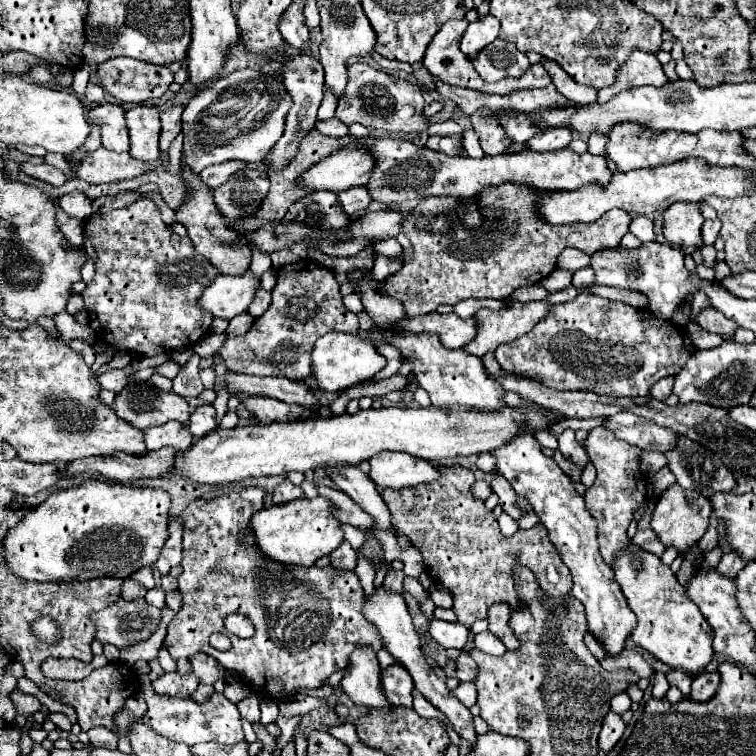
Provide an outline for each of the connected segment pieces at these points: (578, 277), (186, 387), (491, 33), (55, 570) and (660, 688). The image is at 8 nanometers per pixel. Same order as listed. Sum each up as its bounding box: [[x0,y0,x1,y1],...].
[[572,268,594,288],[172,354,204,398],[460,14,500,58],[4,480,170,582],[652,672,670,698]]

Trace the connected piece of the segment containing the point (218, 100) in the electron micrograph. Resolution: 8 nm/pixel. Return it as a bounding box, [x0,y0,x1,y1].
[180,68,292,174]

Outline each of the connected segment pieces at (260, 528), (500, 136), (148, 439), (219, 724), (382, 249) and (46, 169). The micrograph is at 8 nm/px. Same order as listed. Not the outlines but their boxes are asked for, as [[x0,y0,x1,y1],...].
[[250,496,344,568],[470,110,514,156],[144,422,192,450],[142,686,244,746],[374,240,402,256],[20,162,66,186]]

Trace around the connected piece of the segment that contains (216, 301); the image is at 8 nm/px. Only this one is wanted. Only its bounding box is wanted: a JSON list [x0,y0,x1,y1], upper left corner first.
[198,272,258,320]

